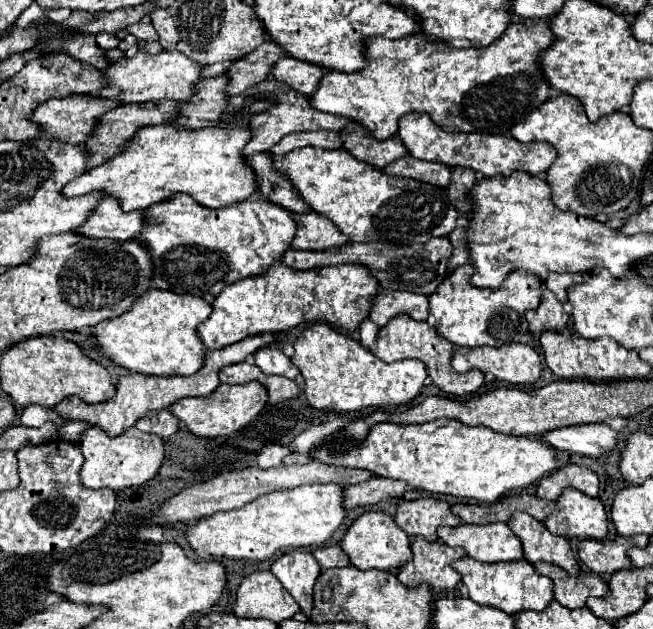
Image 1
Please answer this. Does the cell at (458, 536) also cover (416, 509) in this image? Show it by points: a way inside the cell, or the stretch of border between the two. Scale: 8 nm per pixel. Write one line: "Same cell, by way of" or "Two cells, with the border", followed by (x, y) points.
Two cells, with the border (438, 541), (437, 528), (440, 528), (441, 526), (455, 527), (462, 523)

